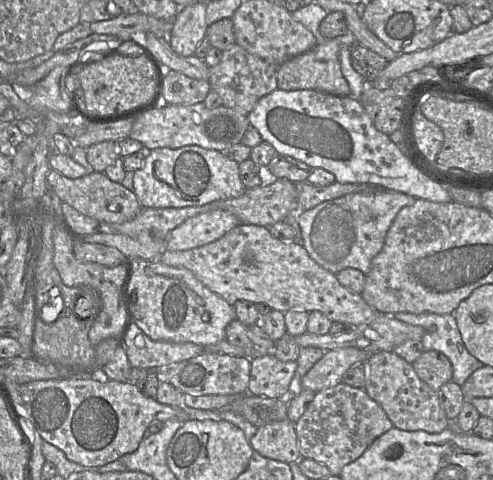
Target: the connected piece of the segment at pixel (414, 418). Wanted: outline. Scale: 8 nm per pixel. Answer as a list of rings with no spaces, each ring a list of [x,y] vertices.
[[[393,351],[370,354],[366,361],[364,390],[386,413],[394,427],[404,431],[425,431],[437,434],[449,427],[437,391],[419,379],[412,365]]]

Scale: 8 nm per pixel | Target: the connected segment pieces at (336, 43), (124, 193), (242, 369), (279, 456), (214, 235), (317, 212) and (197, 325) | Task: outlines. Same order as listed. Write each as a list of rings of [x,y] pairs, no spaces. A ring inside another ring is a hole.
[[[338,36],[327,39],[325,43],[316,45],[313,49],[293,57],[277,69],[277,87],[285,91],[293,90],[317,90],[337,96],[349,96],[350,88],[344,78],[339,60],[339,51],[344,44],[355,43],[348,36]]]
[[[54,169],[47,173],[47,183],[61,201],[69,204],[83,215],[104,223],[123,223],[133,219],[143,208],[134,191],[127,189],[122,183],[110,180],[104,172],[90,171],[88,174],[70,179]]]
[[[206,352],[157,369],[159,382],[167,381],[183,393],[191,395],[245,394],[251,373],[251,359],[223,353]]]
[[[289,419],[258,427],[257,432],[250,439],[250,444],[254,451],[270,459],[288,464],[302,459],[295,423]]]
[[[224,210],[200,213],[171,230],[166,238],[165,248],[170,251],[197,248],[218,240],[240,224],[234,214]]]
[[[377,188],[373,192],[351,193],[322,202],[298,216],[302,245],[316,263],[333,274],[345,268],[355,268],[366,274],[370,270],[372,259],[381,251],[394,218],[403,207],[412,204],[415,199],[402,192]]]
[[[159,259],[133,261],[128,293],[134,323],[155,341],[212,346],[225,340],[227,325],[236,319],[234,307],[207,288],[193,272],[166,265]]]

